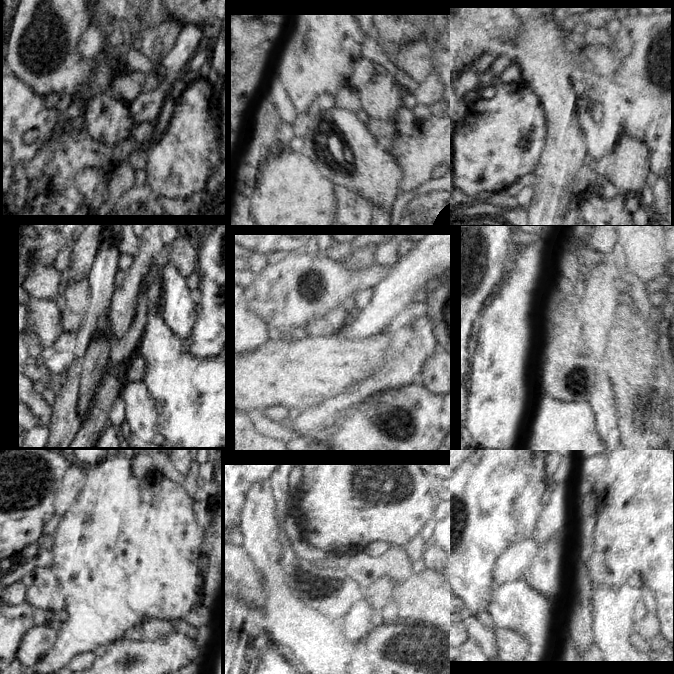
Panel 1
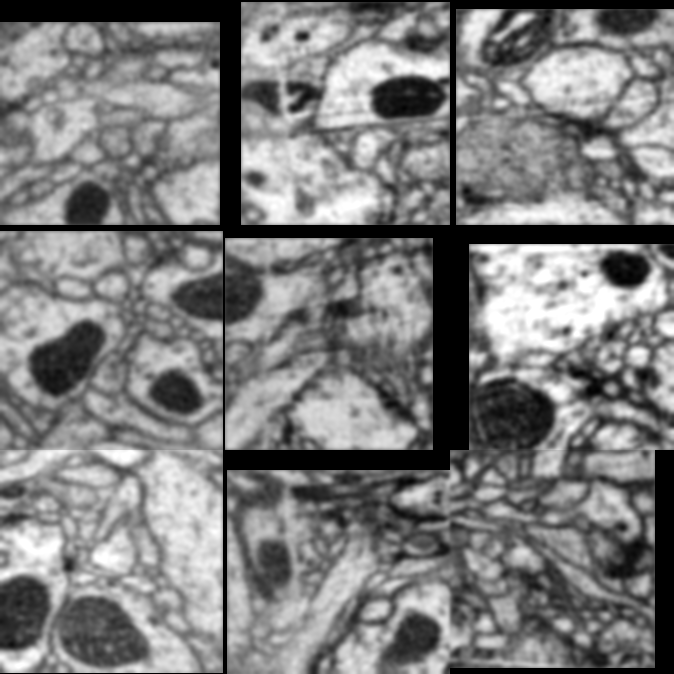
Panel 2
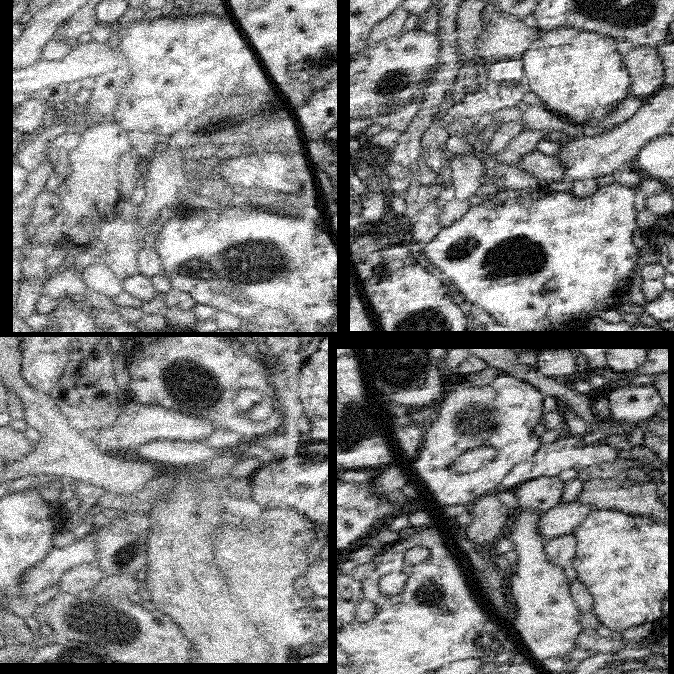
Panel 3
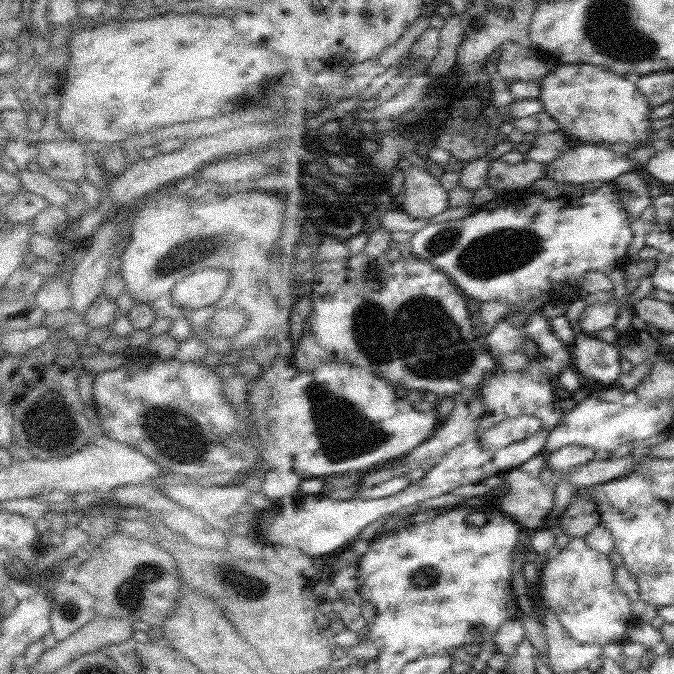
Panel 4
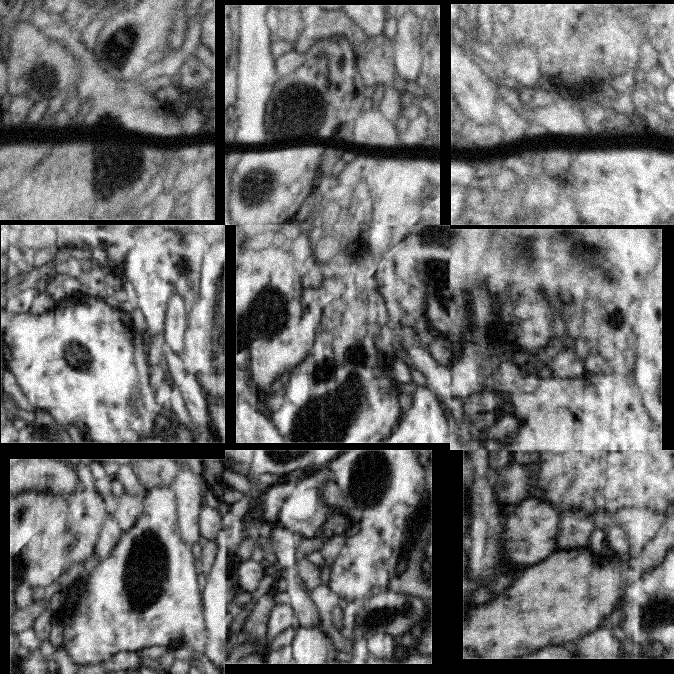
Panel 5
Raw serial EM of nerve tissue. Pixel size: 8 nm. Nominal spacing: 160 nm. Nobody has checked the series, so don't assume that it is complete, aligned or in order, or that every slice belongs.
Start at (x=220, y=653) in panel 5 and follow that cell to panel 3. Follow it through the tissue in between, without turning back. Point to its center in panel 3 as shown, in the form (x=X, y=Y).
(x=568, y=453)

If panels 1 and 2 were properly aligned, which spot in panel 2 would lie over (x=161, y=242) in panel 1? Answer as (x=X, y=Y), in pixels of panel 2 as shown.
(x=504, y=475)

